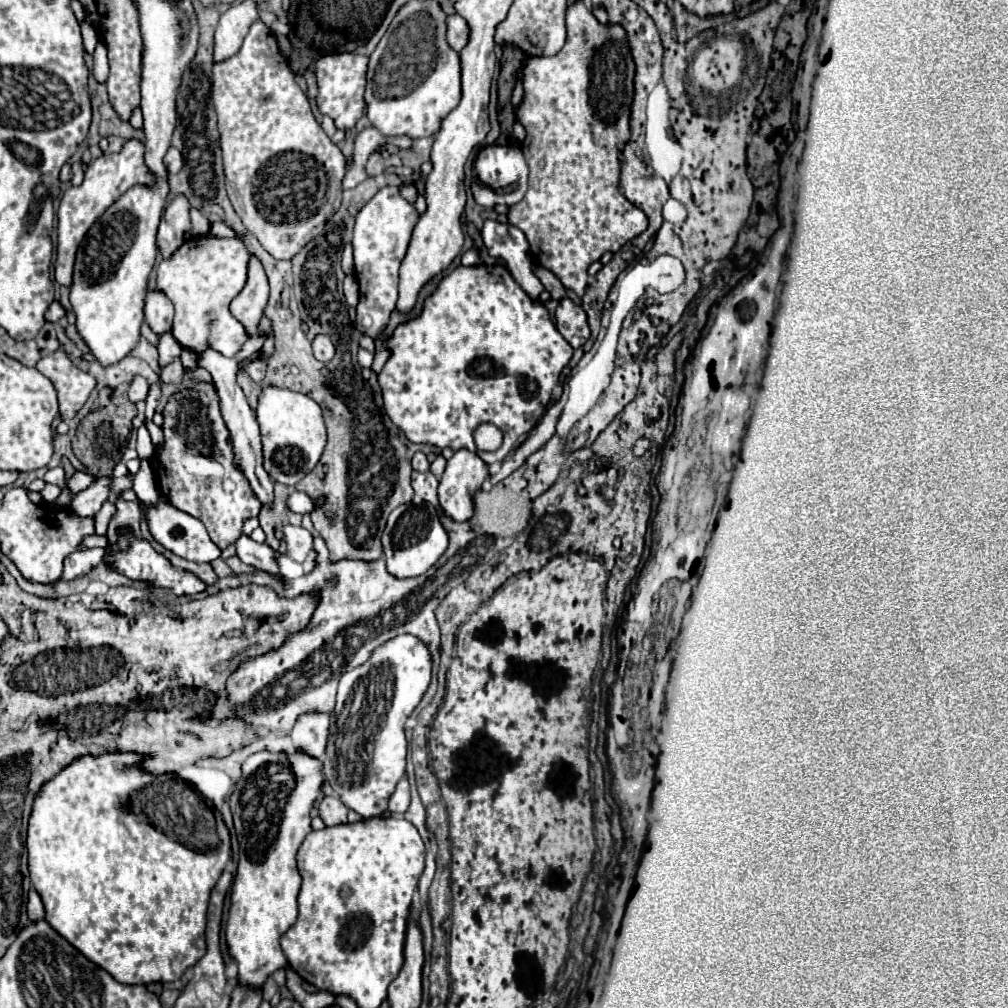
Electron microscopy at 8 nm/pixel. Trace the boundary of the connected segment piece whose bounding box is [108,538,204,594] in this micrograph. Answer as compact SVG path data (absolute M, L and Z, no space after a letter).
M120 540L124 550L112 550L108 556L108 562L112 562L124 576L132 578L132 580L142 580L142 582L150 582L150 584L158 584L158 586L166 586L176 594L194 594L194 592L202 592L204 590L204 582L200 578L196 578L190 572L176 572L172 568L172 564L160 556L146 540Z

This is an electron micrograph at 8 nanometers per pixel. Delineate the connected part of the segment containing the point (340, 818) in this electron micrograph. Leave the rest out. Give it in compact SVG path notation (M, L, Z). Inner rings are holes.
M326 796L318 806L318 814L326 826L346 824L346 812L348 808L336 796Z

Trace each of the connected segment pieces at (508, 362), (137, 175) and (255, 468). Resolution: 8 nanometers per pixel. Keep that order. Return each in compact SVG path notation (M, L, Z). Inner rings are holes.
M484 264L472 268L460 266L448 274L426 300L420 316L398 326L386 340L392 356L378 374L386 412L410 442L478 452L472 438L474 430L480 424L498 426L504 434L504 444L496 452L478 452L486 464L502 462L520 444L522 436L536 426L574 352L556 330L548 310L520 288L504 266L498 272L494 268Z
M128 140L118 154L104 154L96 158L84 174L84 182L78 188L68 188L60 200L58 208L58 258L56 258L56 282L62 286L72 284L72 266L78 244L90 230L90 226L132 186L152 186L156 182L154 174L144 164L144 144L138 140Z
M254 336L252 340L246 342L246 346L234 358L226 358L226 356L218 354L216 350L204 350L202 354L198 354L198 366L206 368L212 374L212 380L216 384L216 390L218 390L218 396L220 396L220 406L222 406L222 416L224 416L224 420L228 424L230 434L232 434L232 444L234 444L234 454L236 454L236 466L240 466L240 470L246 474L246 478L248 478L254 494L258 496L258 500L262 504L270 504L274 500L274 492L272 492L274 480L266 474L266 470L262 466L262 446L260 446L258 422L254 418L252 408L248 406L248 402L244 398L242 388L236 382L236 374L240 370L242 360L246 360L250 354L254 354L256 350L260 350L262 344L264 344L264 338L262 336Z

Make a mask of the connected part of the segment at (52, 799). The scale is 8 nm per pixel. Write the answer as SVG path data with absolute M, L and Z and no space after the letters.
M108 752L100 756L82 754L74 758L74 762L66 764L54 778L46 780L36 794L32 814L28 820L28 870L32 886L38 890L46 922L58 930L74 948L82 950L86 958L90 958L94 964L102 966L106 972L110 972L118 982L122 984L150 984L150 982L168 982L178 980L186 968L194 966L198 958L206 954L206 942L204 942L204 928L206 928L206 910L210 892L226 868L226 862L230 860L230 834L216 812L216 808L198 792L194 790L186 780L174 776L174 774L148 774L146 770L138 768L136 754L122 754L122 752Z

